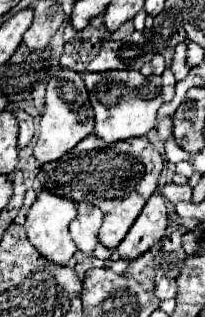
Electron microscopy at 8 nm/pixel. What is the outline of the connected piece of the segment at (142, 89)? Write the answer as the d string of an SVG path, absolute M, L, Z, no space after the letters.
M109 70L103 74L85 74L85 86L95 112L93 132L105 142L119 142L127 138L145 136L155 126L155 116L161 100L161 78L143 76L137 70Z

